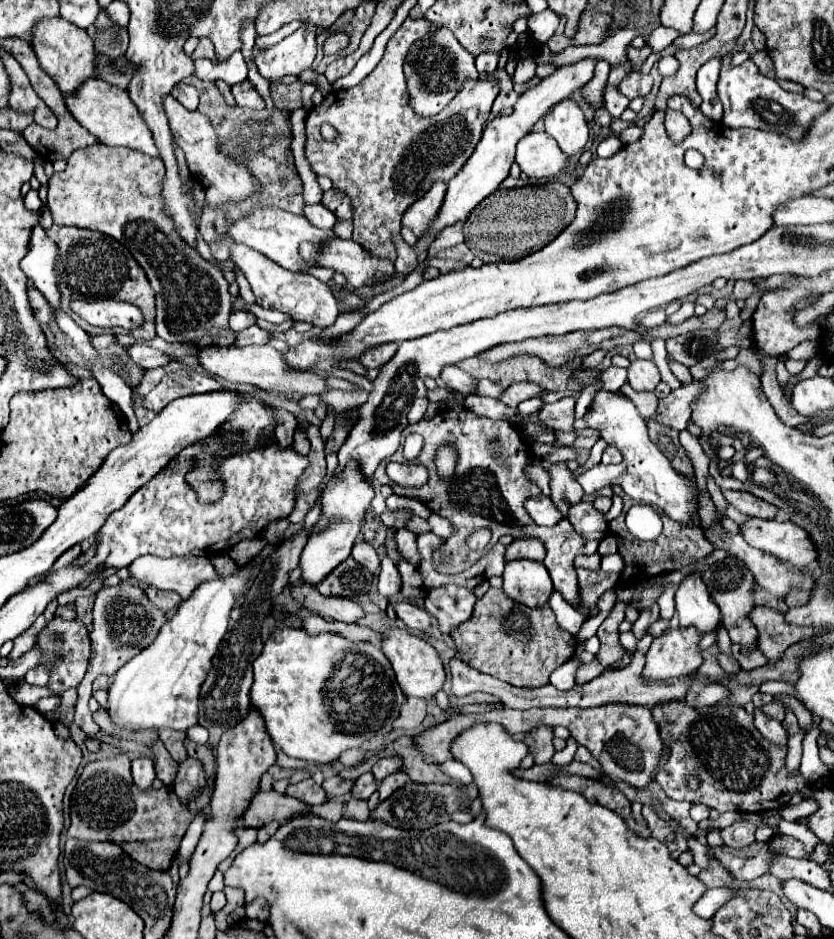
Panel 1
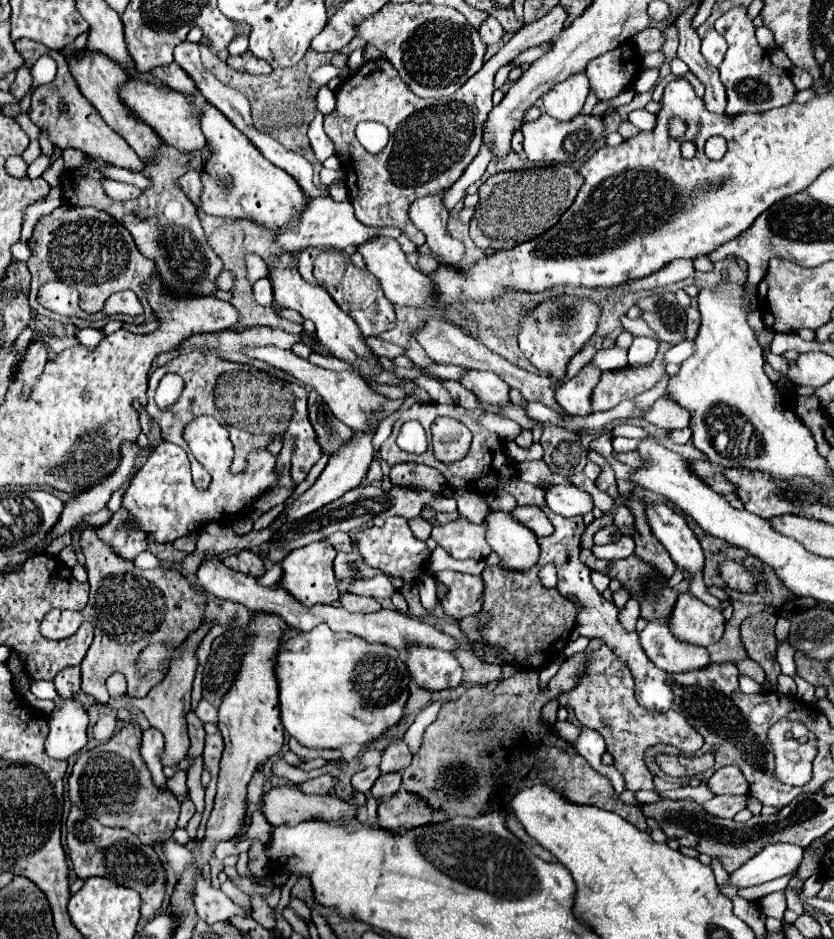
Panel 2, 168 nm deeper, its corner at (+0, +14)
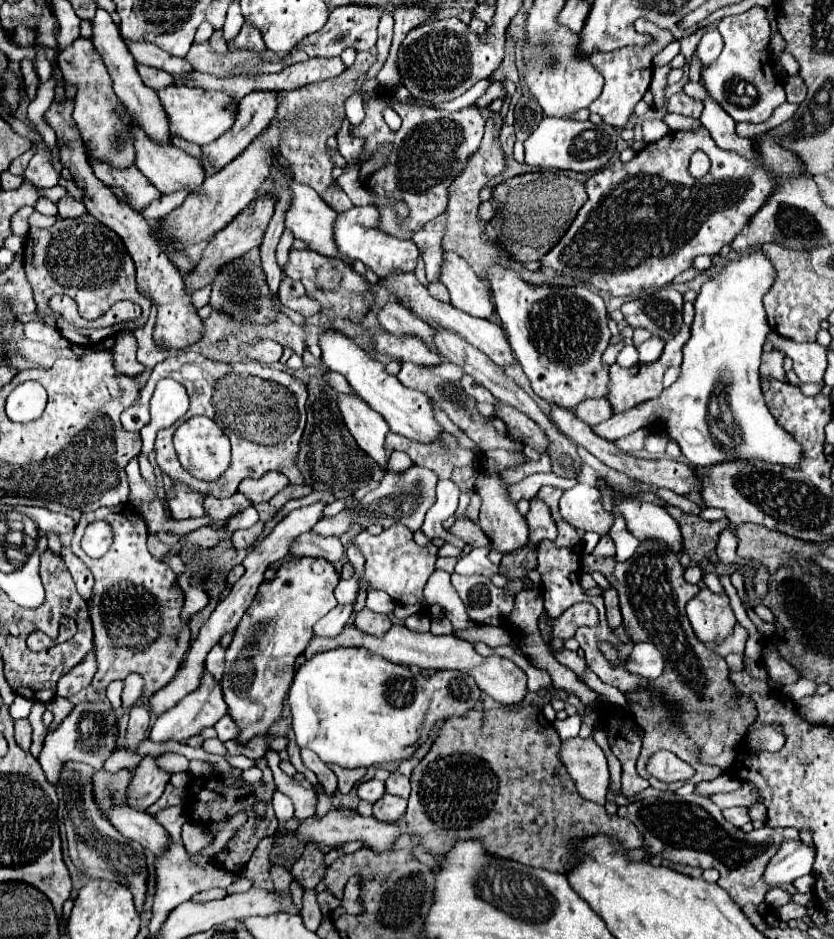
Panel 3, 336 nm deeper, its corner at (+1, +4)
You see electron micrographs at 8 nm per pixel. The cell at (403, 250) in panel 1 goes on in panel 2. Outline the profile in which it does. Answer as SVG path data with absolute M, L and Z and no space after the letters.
M425 254L419 256L419 270L421 270L423 274L431 276L437 268L439 268L439 262L437 262L435 256L425 256Z

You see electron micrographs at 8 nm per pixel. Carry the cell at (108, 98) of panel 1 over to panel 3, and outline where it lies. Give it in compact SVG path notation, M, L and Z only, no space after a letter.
M168 86L168 88L158 90L156 94L168 116L170 136L180 136L188 142L204 146L204 144L212 142L214 138L218 138L220 134L224 134L226 130L230 130L230 126L234 124L234 116L226 114L226 110L222 110L222 106L226 106L226 102L234 102L234 98L226 92L202 90L202 88L190 88L190 86Z

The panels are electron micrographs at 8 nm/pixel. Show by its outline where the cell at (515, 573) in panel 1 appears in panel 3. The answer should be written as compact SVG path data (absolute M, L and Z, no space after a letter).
M486 468L480 470L478 480L476 480L476 492L482 496L482 508L480 508L478 524L490 540L490 548L496 550L496 552L508 554L508 552L514 552L514 550L520 550L520 548L528 546L530 538L528 538L526 518L522 514L518 514L516 504L506 498L508 490L506 490L506 484L502 484L500 474L498 472L488 472Z

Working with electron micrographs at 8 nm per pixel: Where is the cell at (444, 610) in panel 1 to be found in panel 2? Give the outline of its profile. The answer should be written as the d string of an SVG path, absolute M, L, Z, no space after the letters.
M453 570L437 572L437 580L449 588L447 596L441 600L447 616L465 618L469 614L481 612L483 606L483 578Z

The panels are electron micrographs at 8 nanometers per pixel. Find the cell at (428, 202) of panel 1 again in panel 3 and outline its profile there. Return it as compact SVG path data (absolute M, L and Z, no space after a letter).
M444 252L444 262L440 268L440 282L450 292L452 306L478 316L478 318L494 318L494 304L490 298L490 290L484 282L476 278L472 268L454 252Z

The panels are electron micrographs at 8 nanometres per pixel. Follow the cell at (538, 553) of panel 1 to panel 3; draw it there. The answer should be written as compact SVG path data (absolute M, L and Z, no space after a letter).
M536 498L530 500L530 510L526 514L526 522L530 528L530 542L540 544L542 540L556 540L556 526L550 516L550 510L544 502Z

